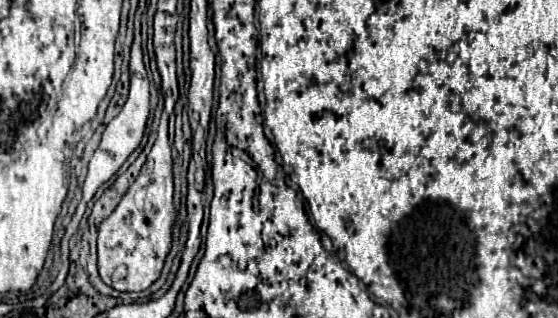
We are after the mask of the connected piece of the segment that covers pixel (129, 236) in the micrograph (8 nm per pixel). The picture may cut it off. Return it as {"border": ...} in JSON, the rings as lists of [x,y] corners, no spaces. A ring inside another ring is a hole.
{"border":[[[160,121],[158,137],[148,154],[140,176],[128,188],[116,210],[100,224],[98,228],[98,272],[104,284],[112,286],[120,292],[140,292],[146,290],[154,280],[158,280],[164,258],[168,256],[172,244],[172,228],[175,221],[176,210],[172,206],[172,147],[168,138],[168,121]]]}

